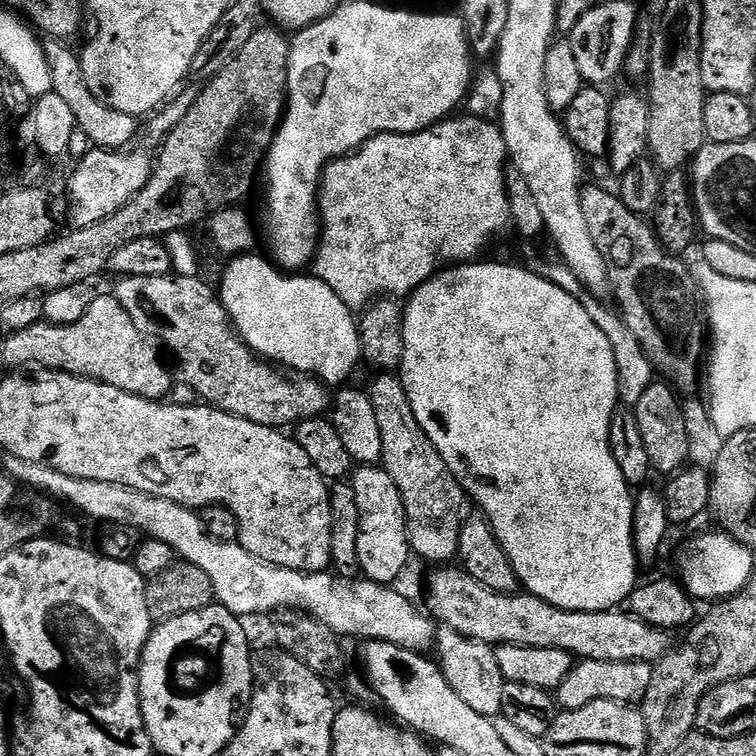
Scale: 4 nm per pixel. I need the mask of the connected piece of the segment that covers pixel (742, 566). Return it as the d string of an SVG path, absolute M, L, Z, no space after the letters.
M715 530L705 536L696 536L680 552L679 579L697 601L719 602L738 594L754 574L753 553L732 539L727 532Z

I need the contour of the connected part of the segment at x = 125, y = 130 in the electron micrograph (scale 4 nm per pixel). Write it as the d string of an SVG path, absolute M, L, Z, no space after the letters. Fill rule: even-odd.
M45 39L43 41L46 62L50 66L52 78L52 91L63 98L66 106L70 106L76 119L77 129L86 132L92 148L110 148L113 150L124 150L133 143L136 136L137 117L130 112L119 112L110 106L106 106L86 86L86 78L82 74L82 62L79 55L71 52L67 43ZM132 140L132 141L131 141Z

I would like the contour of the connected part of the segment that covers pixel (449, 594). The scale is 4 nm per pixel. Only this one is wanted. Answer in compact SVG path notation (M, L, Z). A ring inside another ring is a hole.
M440 566L435 571L436 573L428 580L429 609L427 608L427 611L443 627L454 630L471 640L480 640L483 644L493 646L521 644L522 646L534 646L535 648L553 648L554 650L569 652L574 658L580 660L646 662L651 665L661 660L674 647L674 640L668 637L671 635L665 629L651 628L650 625L633 616L631 611L628 610L598 610L597 612L562 610L537 596L492 592L486 586L482 586L482 582L475 580L460 566Z

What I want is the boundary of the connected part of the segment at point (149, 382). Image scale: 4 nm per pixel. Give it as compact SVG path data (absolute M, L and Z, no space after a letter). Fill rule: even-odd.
M114 294L97 295L90 310L86 310L86 314L78 318L78 322L65 325L41 322L21 332L5 335L3 339L4 356L12 364L24 364L27 360L33 360L34 363L41 364L41 369L68 372L71 376L84 376L87 380L101 380L103 384L118 386L118 390L126 390L147 400L163 401L167 397L164 395L172 388L172 376L156 357L155 350L148 345L149 337L143 336L138 326L134 326L134 318L126 314L122 302L118 302Z

